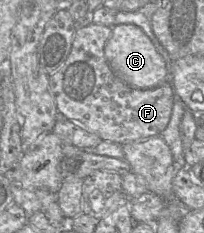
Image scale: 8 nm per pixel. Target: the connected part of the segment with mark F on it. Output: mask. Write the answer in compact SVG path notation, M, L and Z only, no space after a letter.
M93 22L76 29L67 59L49 76L49 89L59 116L80 123L102 140L120 145L158 136L171 117L175 94L173 86L167 80L154 88L138 89L117 77L104 53L111 33L112 27Z

